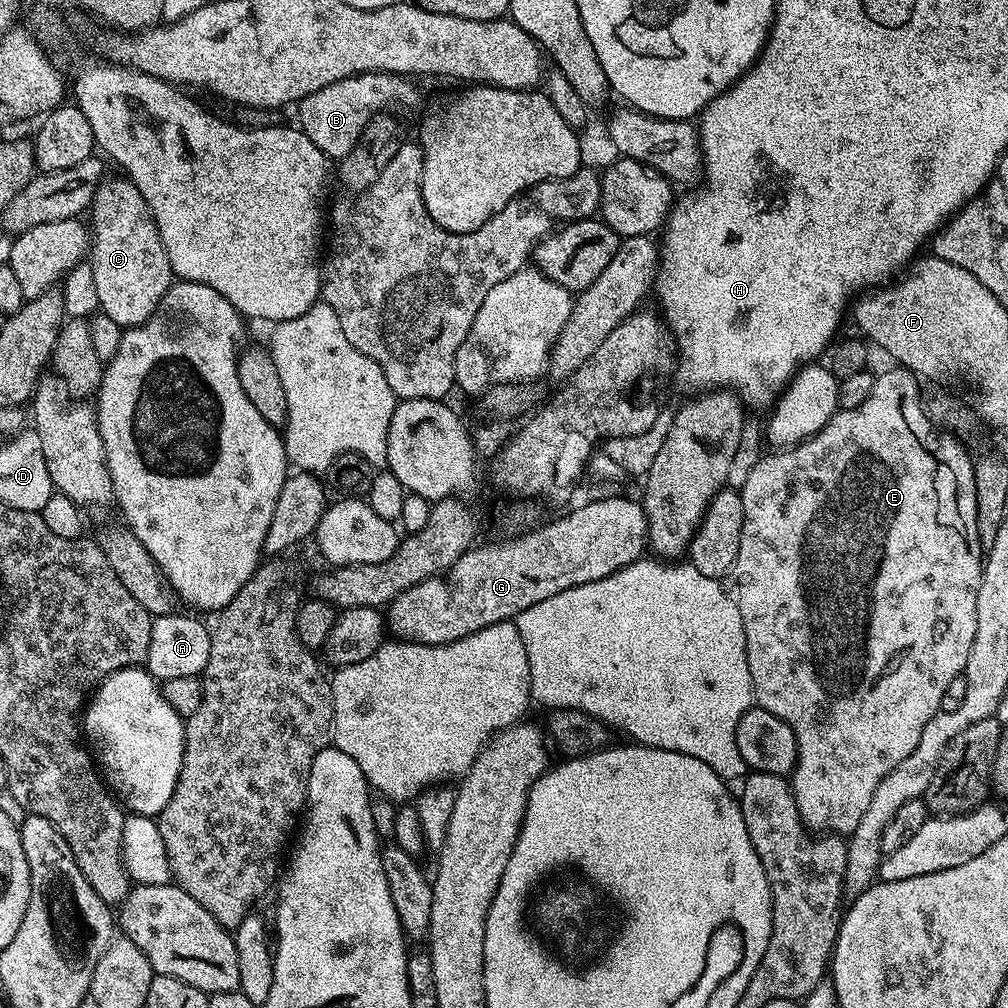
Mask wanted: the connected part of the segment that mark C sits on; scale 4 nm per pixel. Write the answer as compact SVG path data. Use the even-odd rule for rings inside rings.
M109 175L101 179L98 190L92 199L90 217L90 263L94 270L94 286L98 289L99 311L114 318L123 329L133 328L136 324L146 322L156 313L156 307L162 302L168 287L174 283L170 258L166 258L166 246L158 234L158 226L146 206L146 198L123 175Z

